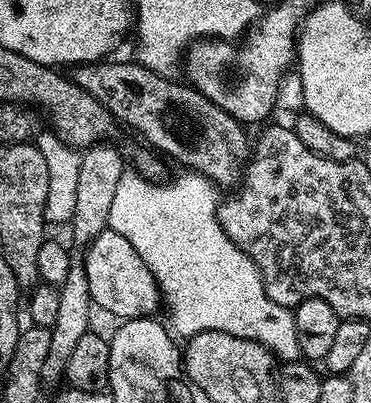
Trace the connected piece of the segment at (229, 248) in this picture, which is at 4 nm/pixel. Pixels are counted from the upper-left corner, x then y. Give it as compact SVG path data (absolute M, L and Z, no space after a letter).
M125 170L119 178L115 198L112 199L108 225L123 234L123 238L127 238L131 246L135 246L139 258L147 262L147 270L151 270L151 274L157 279L157 285L161 287L163 308L164 311L169 311L168 323L172 331L178 337L188 338L210 328L259 342L278 361L302 359L292 311L267 298L255 262L250 256L243 254L243 250L239 250L239 246L231 242L231 238L227 238L217 217L219 195L217 196L218 189L213 181L192 170L184 174L186 176L181 176L170 184L161 184L157 180L146 179L136 170Z

